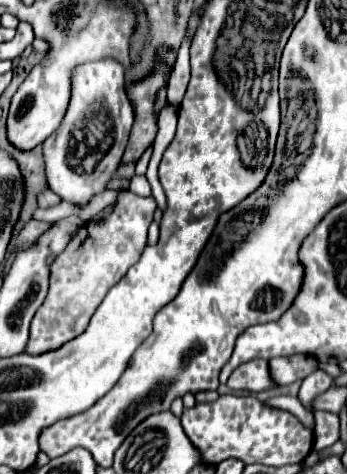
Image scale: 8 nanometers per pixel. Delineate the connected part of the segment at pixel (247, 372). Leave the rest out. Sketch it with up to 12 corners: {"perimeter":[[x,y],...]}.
{"perimeter":[[268,360],[242,364],[228,378],[228,388],[264,392],[278,384]]}

